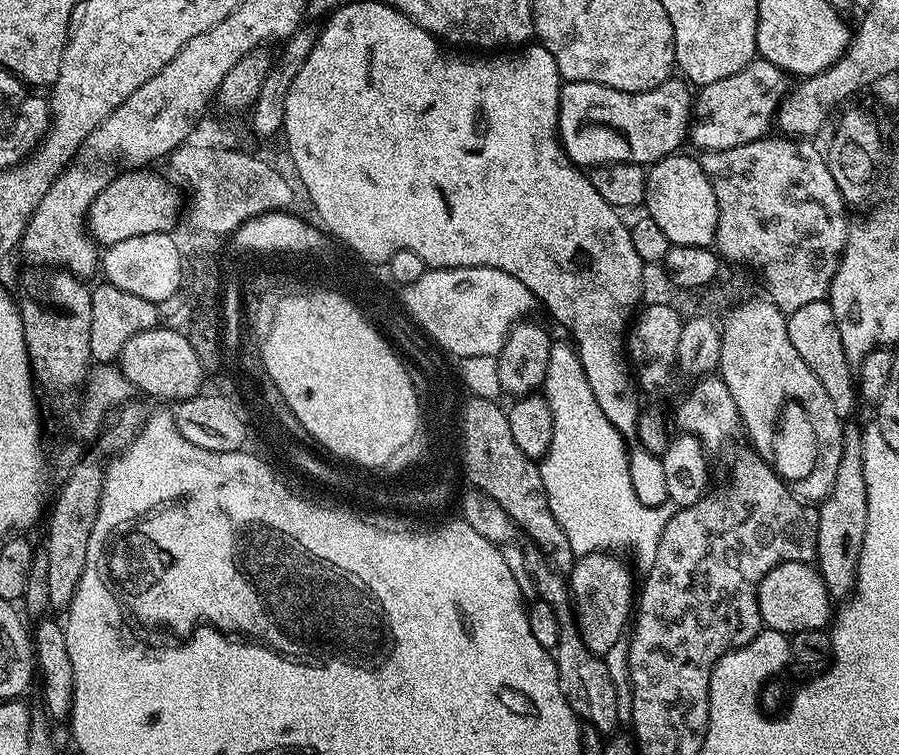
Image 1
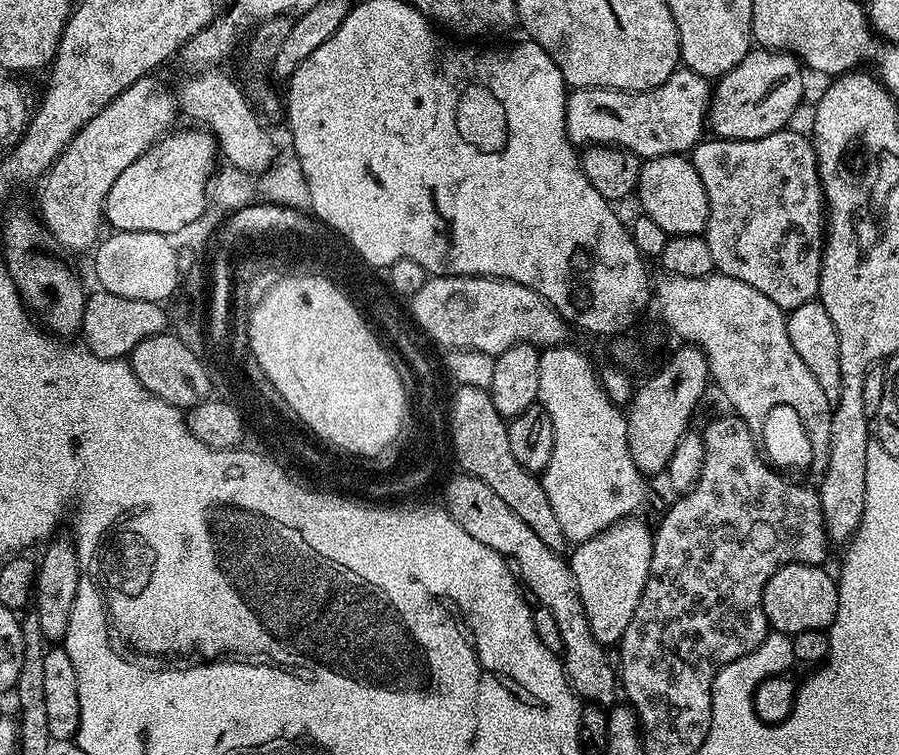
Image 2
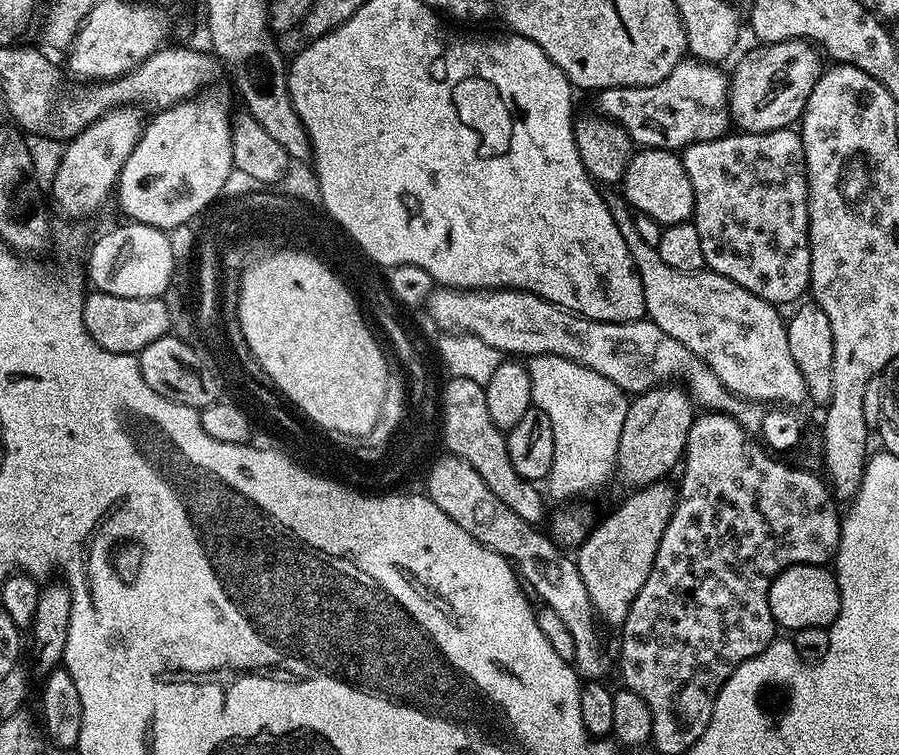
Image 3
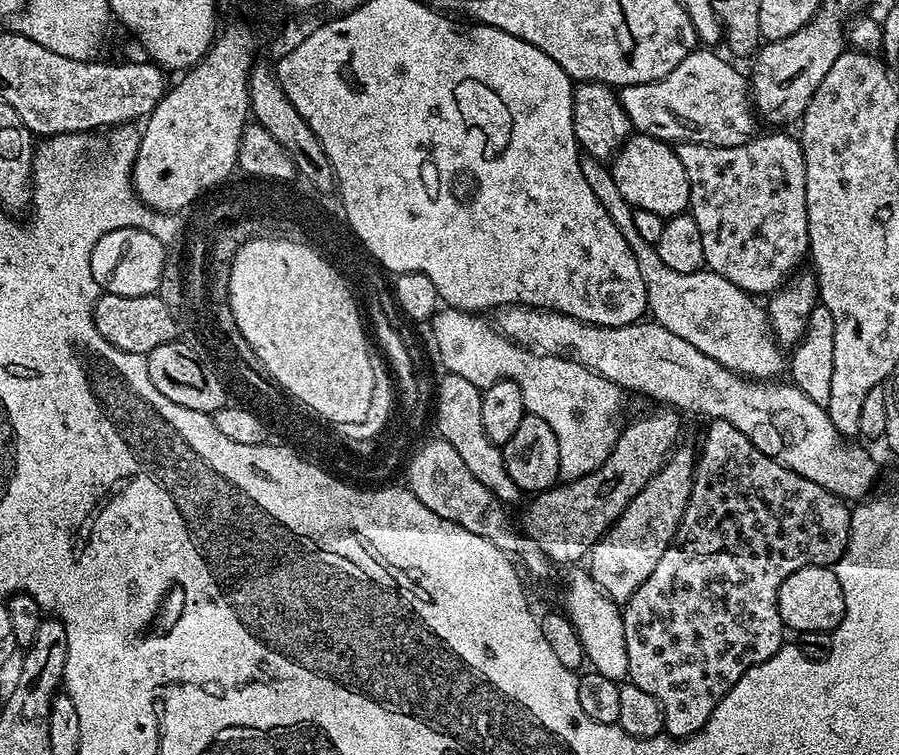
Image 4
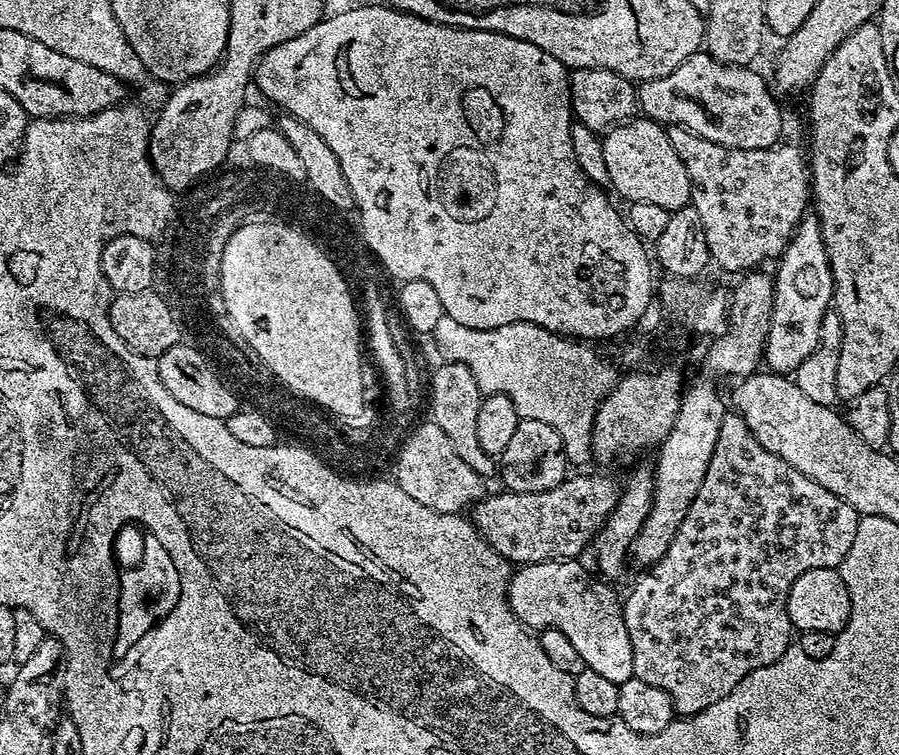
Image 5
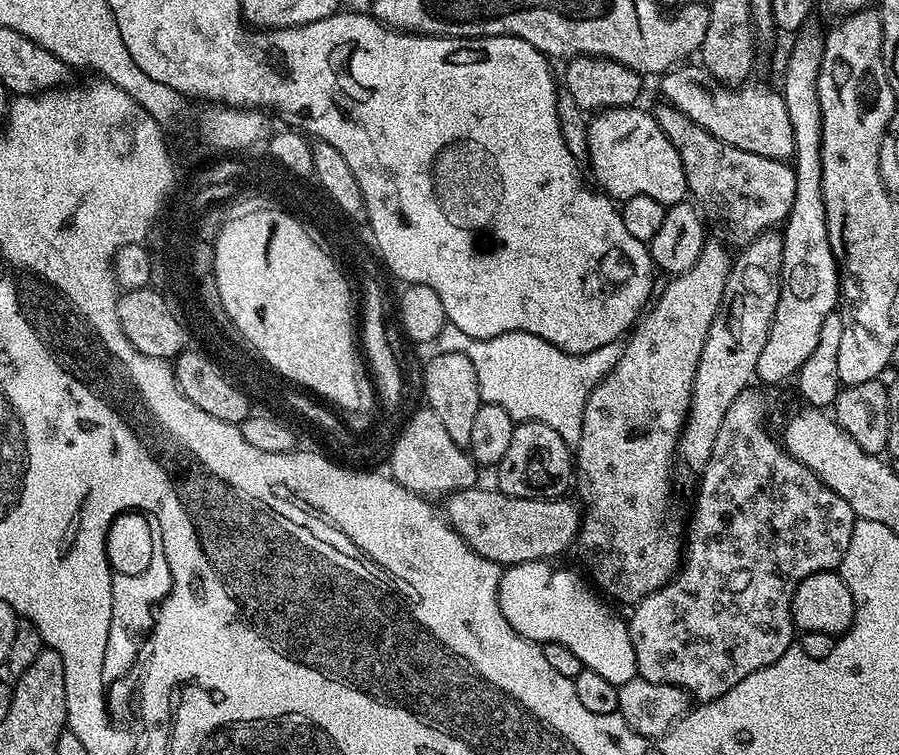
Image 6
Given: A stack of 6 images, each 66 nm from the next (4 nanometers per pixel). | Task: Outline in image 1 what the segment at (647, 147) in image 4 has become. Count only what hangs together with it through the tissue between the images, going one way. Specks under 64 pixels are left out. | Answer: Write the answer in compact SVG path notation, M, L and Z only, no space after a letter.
M680 155L662 158L647 169L643 207L646 215L654 218L654 222L658 222L658 227L666 233L669 245L712 248L718 226L718 198L714 198L714 186L710 186L710 178L695 155Z

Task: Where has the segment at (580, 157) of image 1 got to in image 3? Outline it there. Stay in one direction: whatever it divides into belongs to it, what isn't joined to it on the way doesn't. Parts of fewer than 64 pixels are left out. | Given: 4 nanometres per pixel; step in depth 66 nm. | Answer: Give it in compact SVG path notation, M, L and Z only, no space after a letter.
M685 58L654 86L603 89L599 111L622 125L636 146L683 150L691 144L714 142L730 128L729 77L720 68L712 62Z

